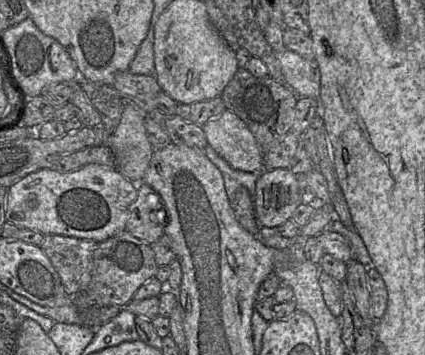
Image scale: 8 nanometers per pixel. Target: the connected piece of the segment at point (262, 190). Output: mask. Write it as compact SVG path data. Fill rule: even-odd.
M288 168L264 171L255 185L254 211L261 227L279 227L300 205L295 174Z

